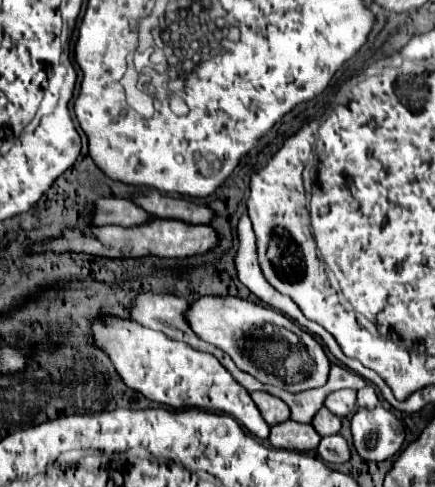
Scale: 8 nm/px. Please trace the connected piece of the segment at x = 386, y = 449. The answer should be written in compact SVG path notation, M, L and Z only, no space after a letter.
M357 409L351 419L353 447L365 461L387 461L403 445L401 421L387 409Z

